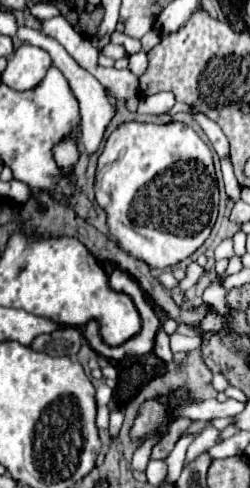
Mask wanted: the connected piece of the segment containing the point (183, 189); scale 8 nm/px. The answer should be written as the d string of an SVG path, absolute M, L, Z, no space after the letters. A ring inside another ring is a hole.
M122 122L106 140L96 164L96 202L108 214L108 228L114 240L130 256L148 262L152 268L168 268L188 258L210 234L218 214L218 186L210 148L182 122Z

